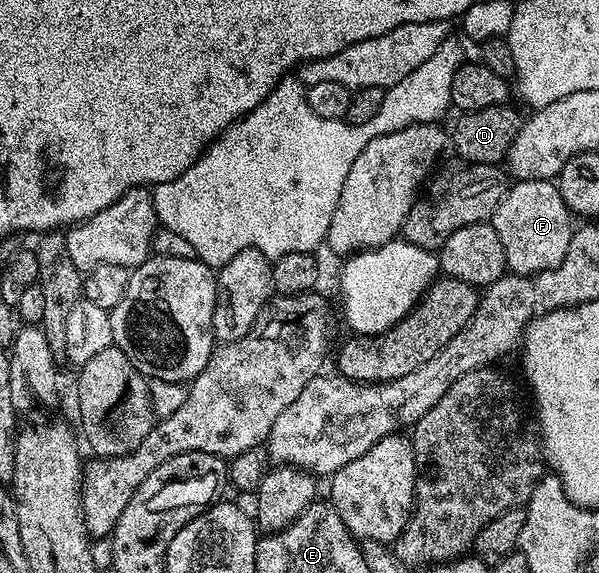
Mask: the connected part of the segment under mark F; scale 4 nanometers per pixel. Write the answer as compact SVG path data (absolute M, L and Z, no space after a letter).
M549 179L512 182L489 222L497 229L501 245L505 245L508 272L517 275L536 275L558 267L573 234L573 216L567 210L558 186Z

